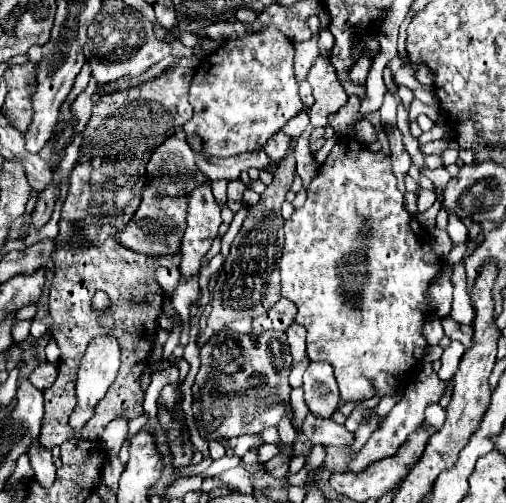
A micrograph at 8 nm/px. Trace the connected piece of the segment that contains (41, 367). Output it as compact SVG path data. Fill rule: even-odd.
M42 362L34 368L34 372L30 374L30 382L42 382L42 390L50 386L50 382L54 382L58 376L56 366L50 362Z

